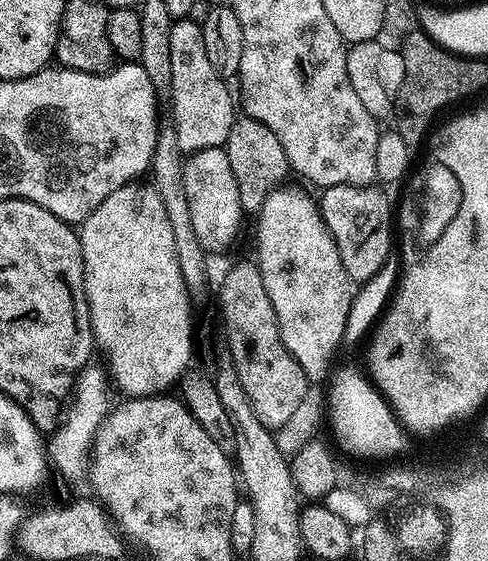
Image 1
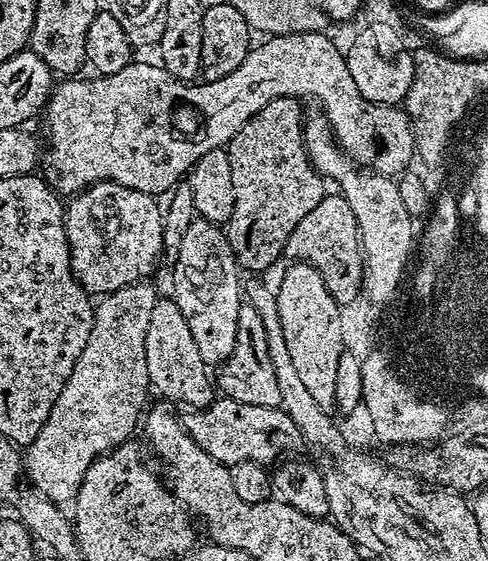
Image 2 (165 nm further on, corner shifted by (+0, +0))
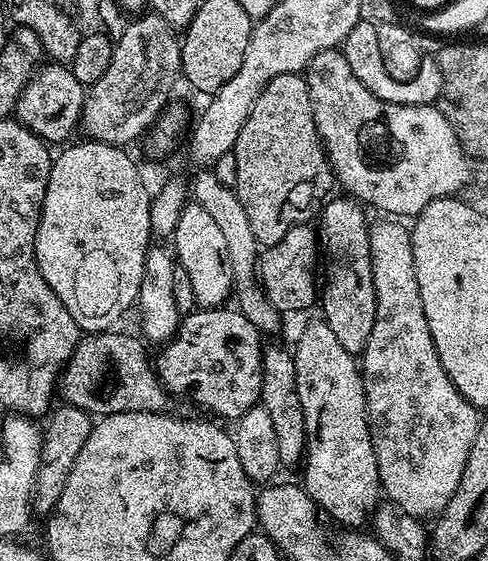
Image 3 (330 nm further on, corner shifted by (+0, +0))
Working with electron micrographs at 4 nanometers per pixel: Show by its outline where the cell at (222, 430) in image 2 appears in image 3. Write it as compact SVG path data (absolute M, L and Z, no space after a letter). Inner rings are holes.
M105 330L85 335L76 344L74 354L64 365L58 381L58 392L65 405L81 408L93 417L122 414L123 412L168 412L170 397L164 385L156 377L156 369L150 356L144 353L146 344L143 339L123 336L117 330Z

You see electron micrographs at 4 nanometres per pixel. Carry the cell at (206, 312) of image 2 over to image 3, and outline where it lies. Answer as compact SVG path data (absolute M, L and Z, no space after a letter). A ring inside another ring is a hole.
M195 202L184 205L182 218L178 218L178 226L170 238L171 247L178 261L178 267L186 270L190 277L192 293L200 308L215 308L223 305L228 295L234 292L232 267L227 258L225 235L221 227L214 222L214 217L209 211Z

